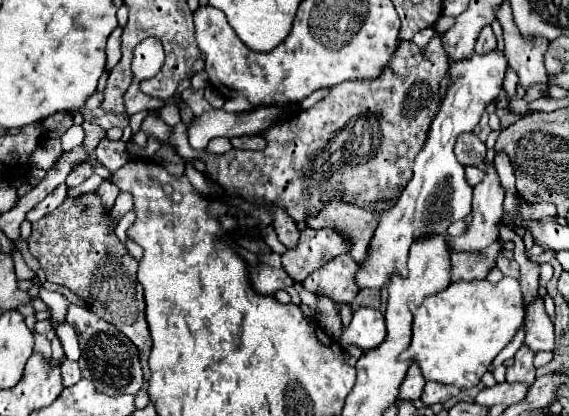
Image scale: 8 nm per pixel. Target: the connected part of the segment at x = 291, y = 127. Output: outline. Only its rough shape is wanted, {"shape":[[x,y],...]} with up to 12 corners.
{"shape":[[400,42],[262,134],[172,144],[298,222],[342,196],[380,216],[412,176],[448,58]]}

